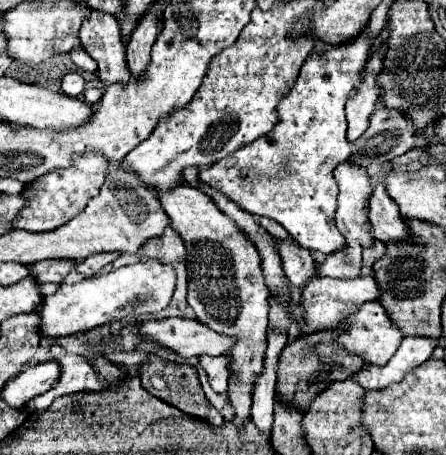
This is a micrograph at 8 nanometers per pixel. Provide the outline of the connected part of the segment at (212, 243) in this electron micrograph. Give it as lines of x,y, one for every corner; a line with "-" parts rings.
180,185
168,193
158,193
158,199
164,207
164,211
168,213
170,221
172,221
172,229
176,233
180,233
180,237
186,243
188,255
186,255
186,269
188,269
188,305
194,309
196,317
206,323
210,329
224,333
224,335
232,335
236,339
234,347
228,351
228,355
232,357
232,367
234,367
234,375
236,379
230,381
230,403
236,407
236,423
240,425
246,417
250,417
250,403
252,403
252,385
256,381
256,375
262,369
262,359
264,359
264,351
266,351
266,327
268,327
268,287
264,283
264,275
260,269
260,255
256,253
256,245
252,245
252,241
244,239
244,233
240,233
240,229
236,229
236,225
232,225
232,219
224,213
220,213
220,209
216,209
216,205
212,205
212,199
202,193
196,187
190,185

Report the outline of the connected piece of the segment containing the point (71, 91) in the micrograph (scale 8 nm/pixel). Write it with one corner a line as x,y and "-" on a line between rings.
72,73
64,75
62,77
62,91
66,95
70,95
70,97
78,97
80,91
82,91
82,77
76,77

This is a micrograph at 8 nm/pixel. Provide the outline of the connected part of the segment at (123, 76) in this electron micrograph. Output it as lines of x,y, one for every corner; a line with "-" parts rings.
94,9
92,15
81,25
80,42
88,51
88,55
98,63
100,79
106,83
104,87
108,87
112,83
128,83
130,81
130,71
126,67
126,49
124,49
124,43
120,41
120,25
114,15
100,13
98,9

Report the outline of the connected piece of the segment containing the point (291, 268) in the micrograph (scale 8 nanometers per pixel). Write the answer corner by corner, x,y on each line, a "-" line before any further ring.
280,239
276,241
276,245
280,247
284,275
294,287
302,289
312,277
316,277
316,261
308,249

